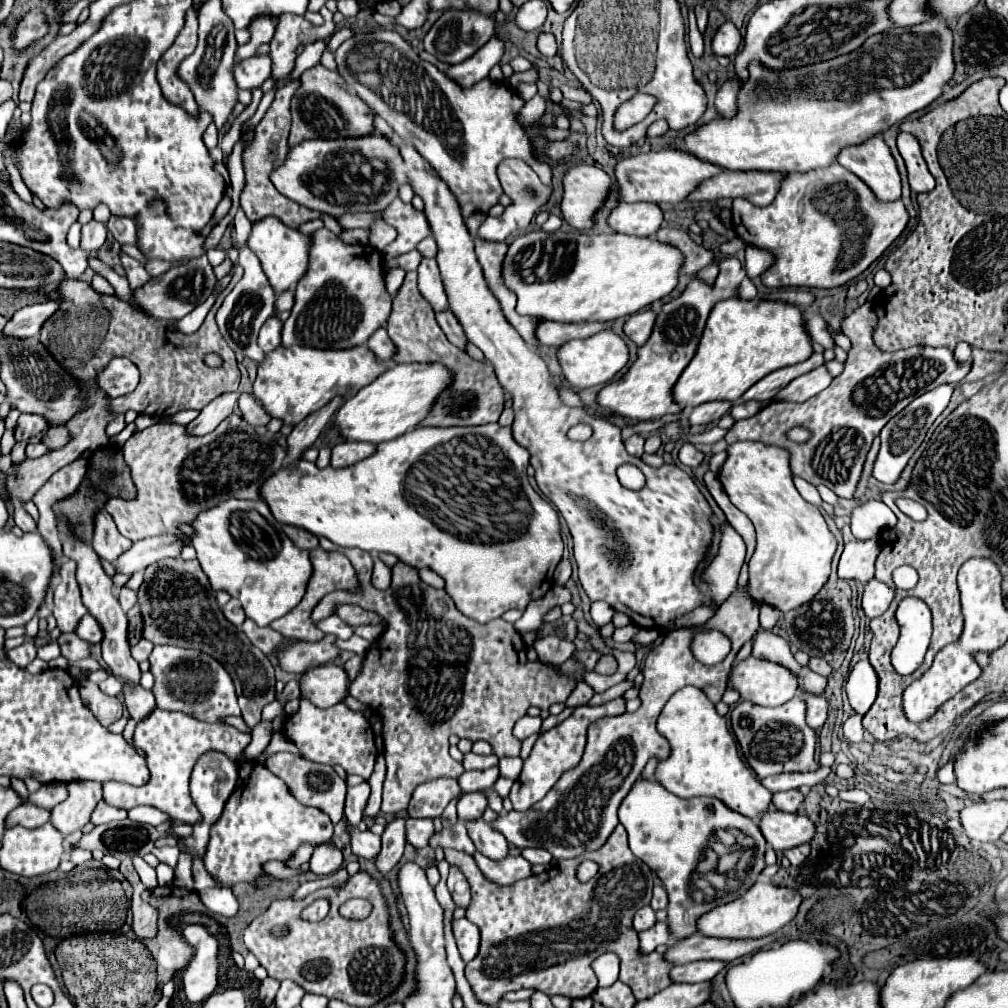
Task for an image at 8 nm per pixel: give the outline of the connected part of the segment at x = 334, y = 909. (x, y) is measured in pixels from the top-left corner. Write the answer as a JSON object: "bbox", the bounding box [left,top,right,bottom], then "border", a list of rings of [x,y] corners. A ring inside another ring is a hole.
{"bbox":[244,873,404,1007],"border":[[[356,873],[342,887],[326,887],[318,889],[304,899],[278,899],[258,915],[244,931],[244,945],[250,953],[254,953],[260,965],[268,971],[270,977],[282,981],[292,979],[302,985],[306,993],[324,995],[328,999],[342,999],[344,1003],[370,1007],[376,1001],[384,999],[402,977],[404,955],[392,943],[388,929],[388,913],[382,893],[378,889],[378,881],[366,873]],[[318,897],[330,899],[330,913],[318,921],[302,921],[300,911]],[[348,899],[368,899],[372,903],[372,911],[366,919],[346,919],[340,915],[340,905]],[[276,923],[286,923],[290,927],[290,935],[284,939],[274,939],[268,929]],[[354,971],[354,983],[350,977]]]}

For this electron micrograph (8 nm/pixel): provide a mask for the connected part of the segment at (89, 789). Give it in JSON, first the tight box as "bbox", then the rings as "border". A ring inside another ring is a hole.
{"bbox":[50,781,102,833],"border":[[[76,781],[74,787],[68,787],[70,795],[66,801],[58,803],[50,811],[50,823],[62,833],[82,829],[90,821],[90,813],[96,803],[102,799],[102,783],[98,781]]]}

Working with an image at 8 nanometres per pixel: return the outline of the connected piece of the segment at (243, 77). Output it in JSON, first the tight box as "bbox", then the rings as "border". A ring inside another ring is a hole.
{"bbox":[234,55,270,89],"border":[[[252,55],[242,59],[234,67],[234,79],[240,89],[260,87],[270,77],[270,55]]]}

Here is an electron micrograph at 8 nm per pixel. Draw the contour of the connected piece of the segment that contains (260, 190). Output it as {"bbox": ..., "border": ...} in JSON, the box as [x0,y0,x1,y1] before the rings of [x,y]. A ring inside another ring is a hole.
{"bbox":[240,81,320,229],"border":[[[292,81],[286,87],[278,89],[272,105],[268,107],[268,111],[264,115],[264,119],[254,129],[252,143],[242,153],[242,163],[244,163],[244,173],[246,173],[246,185],[244,185],[242,193],[240,193],[240,205],[246,211],[246,215],[248,215],[250,221],[258,221],[258,219],[264,219],[264,217],[272,215],[272,217],[282,219],[292,229],[298,229],[306,221],[312,221],[312,219],[320,217],[318,211],[312,211],[308,207],[302,207],[302,205],[294,203],[292,199],[286,199],[270,183],[270,171],[278,169],[280,163],[286,161],[286,155],[288,155],[288,147],[286,147],[286,143],[288,143],[288,131],[290,131],[290,111],[288,109],[290,109],[290,97],[294,95],[296,87],[298,87],[298,81]],[[286,117],[288,117],[288,125],[286,125]]]}

